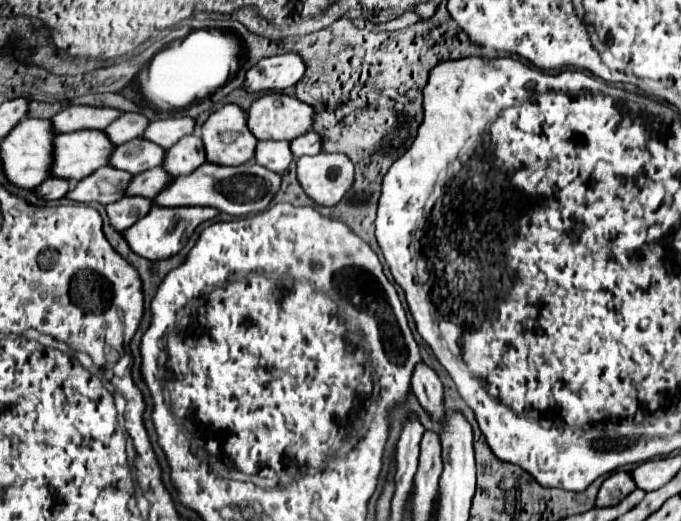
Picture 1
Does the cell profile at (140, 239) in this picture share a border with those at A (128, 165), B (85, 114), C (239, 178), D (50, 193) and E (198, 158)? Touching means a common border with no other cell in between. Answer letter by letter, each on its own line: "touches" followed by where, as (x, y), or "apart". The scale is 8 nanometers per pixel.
A: apart
B: apart
C: touches (187, 206)
D: apart
E: apart

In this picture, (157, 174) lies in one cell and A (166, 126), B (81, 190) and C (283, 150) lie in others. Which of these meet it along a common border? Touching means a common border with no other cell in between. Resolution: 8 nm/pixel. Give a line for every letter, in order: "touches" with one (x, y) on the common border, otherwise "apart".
A: apart
B: touches (127, 185)
C: apart

